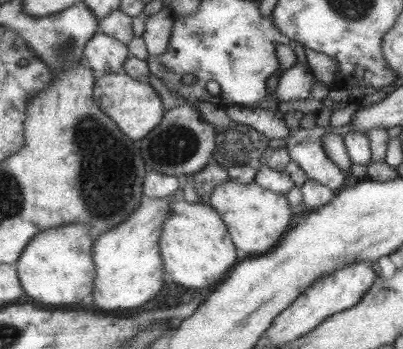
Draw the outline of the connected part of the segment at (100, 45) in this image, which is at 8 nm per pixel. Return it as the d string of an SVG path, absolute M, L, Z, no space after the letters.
M98 31L86 44L84 59L100 78L109 73L123 71L128 56L128 45L110 34Z

